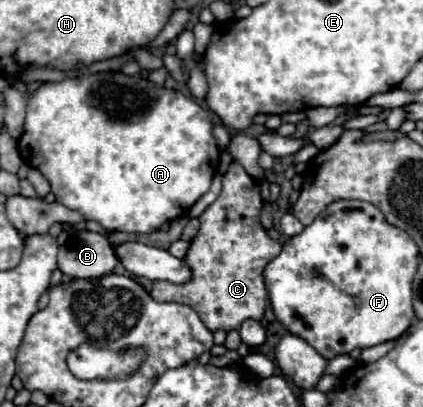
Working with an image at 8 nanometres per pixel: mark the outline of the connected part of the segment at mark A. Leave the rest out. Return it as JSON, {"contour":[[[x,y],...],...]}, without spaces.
{"contour":[[[97,72],[97,74],[83,74],[77,78],[63,78],[59,82],[43,82],[37,90],[33,90],[27,100],[23,134],[17,140],[17,146],[19,146],[23,160],[31,168],[37,168],[49,180],[51,192],[55,194],[57,202],[61,202],[63,206],[67,206],[71,210],[77,210],[85,220],[97,220],[107,232],[121,230],[121,232],[143,232],[145,234],[145,232],[159,230],[165,222],[185,216],[189,212],[189,208],[199,200],[199,196],[203,196],[209,190],[211,178],[219,164],[219,152],[221,152],[213,138],[211,126],[213,124],[211,124],[209,112],[203,110],[193,98],[189,98],[177,90],[157,86],[141,76],[127,76],[123,72]]]}

